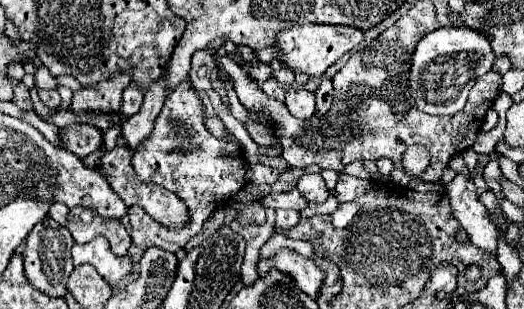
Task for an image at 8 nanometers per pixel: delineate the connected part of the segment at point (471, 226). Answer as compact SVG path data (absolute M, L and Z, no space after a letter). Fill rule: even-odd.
M457 174L453 182L445 186L445 194L451 204L453 218L469 234L473 246L483 248L489 254L497 254L499 232L491 224L487 208L475 194L475 184L465 174Z

